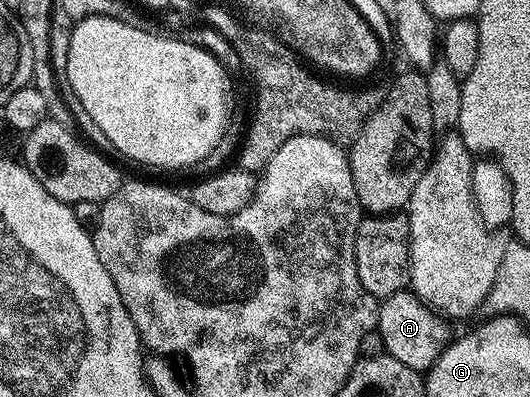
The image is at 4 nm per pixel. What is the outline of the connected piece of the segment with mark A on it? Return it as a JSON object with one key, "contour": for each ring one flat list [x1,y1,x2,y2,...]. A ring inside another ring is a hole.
{"contour":[[409,289,381,299,378,307,377,337,382,337,385,353,392,355,400,364,419,372,429,371,452,341,451,323,439,316]]}

